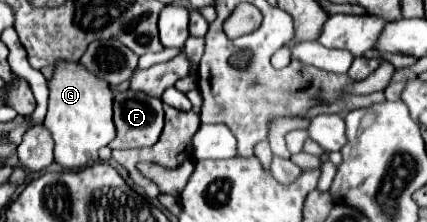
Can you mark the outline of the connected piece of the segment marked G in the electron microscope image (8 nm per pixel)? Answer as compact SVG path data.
M55 62L49 86L49 106L45 126L55 140L55 162L63 168L83 168L99 160L99 148L115 138L113 126L113 92L107 82L83 70L81 62Z

